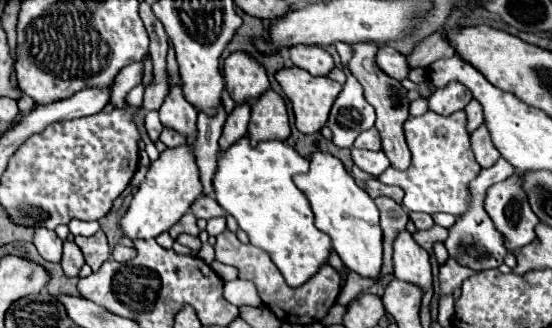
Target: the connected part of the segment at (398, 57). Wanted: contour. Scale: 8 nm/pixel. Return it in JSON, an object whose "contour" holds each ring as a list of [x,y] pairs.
{"contour":[[[381,46],[379,48],[377,64],[383,72],[387,72],[389,76],[393,76],[397,80],[405,80],[409,76],[409,70],[411,70],[409,64],[407,64],[407,58],[391,46]]]}

